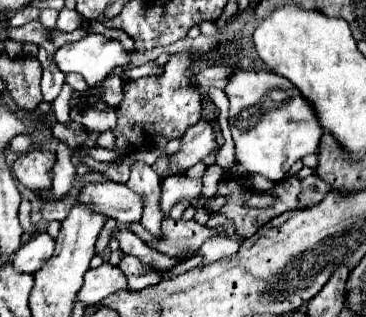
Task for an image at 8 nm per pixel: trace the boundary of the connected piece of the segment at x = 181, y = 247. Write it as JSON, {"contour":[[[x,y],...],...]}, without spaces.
{"contour":[[[170,217],[162,221],[162,239],[154,239],[154,235],[150,235],[146,227],[142,227],[142,223],[130,223],[130,231],[134,231],[146,245],[170,257],[182,257],[186,253],[196,255],[204,239],[216,235],[214,229],[198,225],[196,221],[184,221],[184,219],[174,221]]]}

